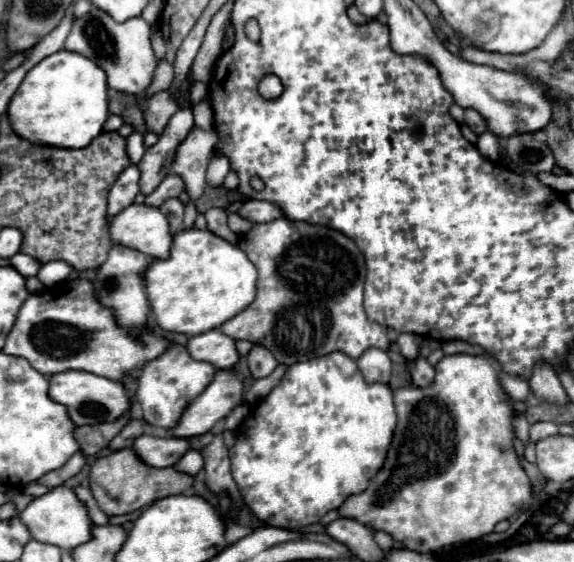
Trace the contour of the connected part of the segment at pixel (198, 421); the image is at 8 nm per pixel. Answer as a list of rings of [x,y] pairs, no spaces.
[[[216,371],[214,381],[204,389],[200,397],[196,397],[178,425],[170,429],[174,437],[196,437],[212,431],[234,407],[244,401],[244,381],[232,371]]]

